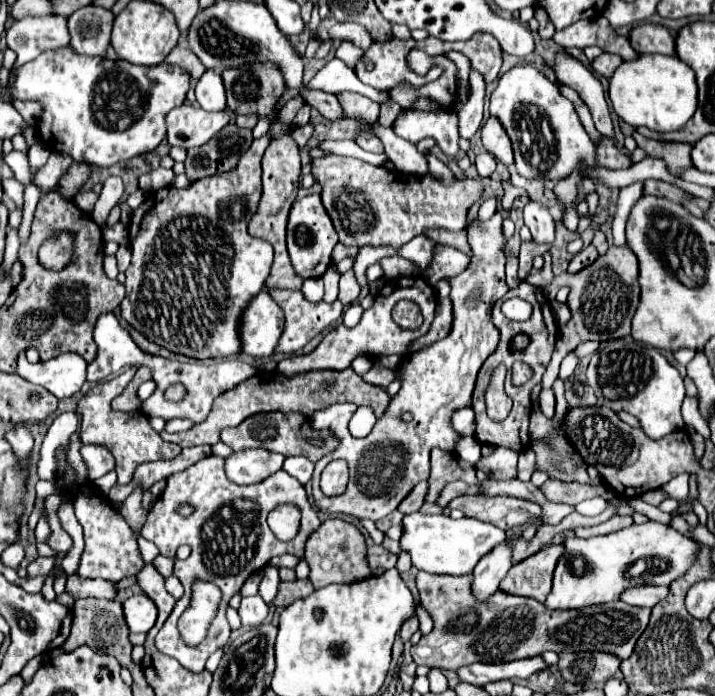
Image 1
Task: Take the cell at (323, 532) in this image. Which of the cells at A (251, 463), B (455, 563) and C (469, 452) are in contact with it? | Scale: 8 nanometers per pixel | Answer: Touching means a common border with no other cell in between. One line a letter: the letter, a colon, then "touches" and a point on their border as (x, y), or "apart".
A: apart
B: apart
C: apart

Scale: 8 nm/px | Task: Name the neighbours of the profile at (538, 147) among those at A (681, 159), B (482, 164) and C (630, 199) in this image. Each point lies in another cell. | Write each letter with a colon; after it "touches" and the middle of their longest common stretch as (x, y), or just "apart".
A: touches (665, 165)
B: apart
C: touches (630, 184)

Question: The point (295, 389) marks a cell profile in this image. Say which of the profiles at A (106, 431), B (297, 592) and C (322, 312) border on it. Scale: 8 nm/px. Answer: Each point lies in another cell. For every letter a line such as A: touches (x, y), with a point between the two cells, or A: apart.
A: touches (168, 441)
B: apart
C: apart

